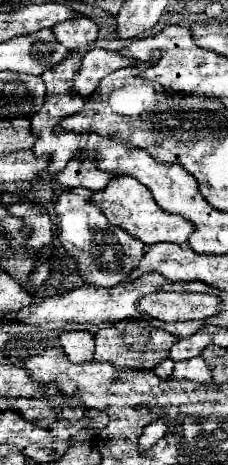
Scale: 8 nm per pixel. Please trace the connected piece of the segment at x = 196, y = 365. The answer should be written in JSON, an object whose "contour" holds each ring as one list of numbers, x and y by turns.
{"contour":[[196,356,192,360,176,362,172,378,178,378,178,380,188,378,188,380,194,380,194,382,212,382,210,368,206,366,206,362,200,356]]}

